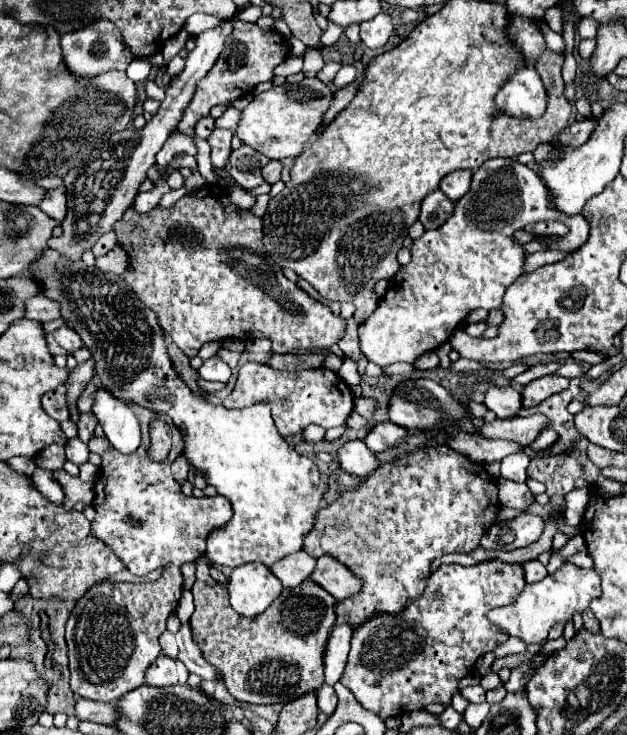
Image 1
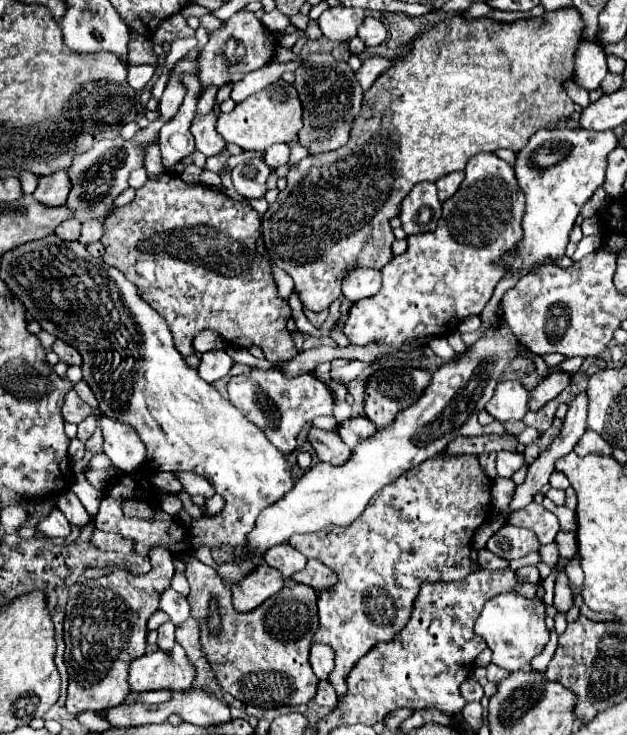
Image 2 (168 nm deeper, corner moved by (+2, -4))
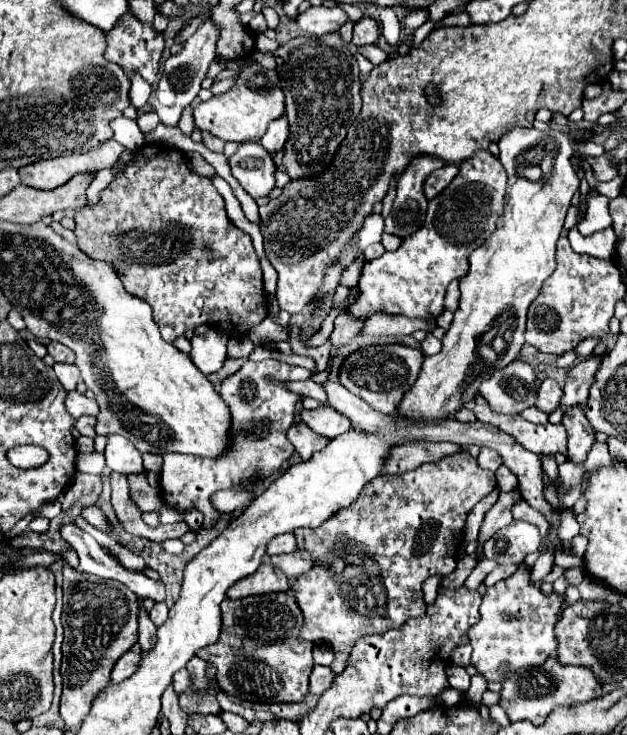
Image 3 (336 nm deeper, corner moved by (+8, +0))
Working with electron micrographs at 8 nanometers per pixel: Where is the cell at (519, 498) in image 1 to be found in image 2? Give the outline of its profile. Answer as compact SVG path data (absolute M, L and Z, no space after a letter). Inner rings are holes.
M496 477L492 485L492 505L498 509L506 509L516 491L516 483L512 479Z

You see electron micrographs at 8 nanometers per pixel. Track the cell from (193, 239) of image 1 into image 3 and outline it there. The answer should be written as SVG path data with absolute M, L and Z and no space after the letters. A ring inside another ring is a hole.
M146 143L146 145L142 145L134 153L132 161L126 163L126 169L122 173L118 173L106 189L100 191L100 201L96 205L80 209L74 219L76 219L76 229L74 229L76 245L86 255L90 255L90 259L98 259L98 261L110 263L118 271L118 277L120 277L124 289L130 295L136 295L136 297L144 299L154 309L154 321L160 327L160 333L162 333L164 341L174 343L176 337L184 335L188 329L196 329L198 325L212 325L216 329L222 329L228 337L236 337L238 339L242 335L248 335L250 327L260 323L266 317L266 297L264 297L264 291L262 291L262 269L260 269L256 251L252 247L252 239L250 239L248 233L244 233L242 229L232 225L232 221L226 215L222 195L212 187L212 179L206 179L206 177L200 177L198 173L194 173L190 169L190 165L188 165L186 153L182 153L182 151L174 149L174 147L168 147L164 143Z

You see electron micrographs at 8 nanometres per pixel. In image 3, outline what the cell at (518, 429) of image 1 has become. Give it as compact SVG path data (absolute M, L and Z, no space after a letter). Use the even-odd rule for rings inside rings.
M408 441L398 447L394 447L394 455L386 461L386 471L382 475L394 475L394 473L404 473L410 469L420 467L422 463L438 461L446 455L452 455L460 451L458 445L454 443L430 443L430 441Z

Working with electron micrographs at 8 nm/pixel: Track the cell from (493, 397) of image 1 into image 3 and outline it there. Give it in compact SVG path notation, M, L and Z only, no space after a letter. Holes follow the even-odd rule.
M516 359L504 369L494 371L494 375L482 383L480 393L496 413L518 415L536 403L538 377L530 363Z

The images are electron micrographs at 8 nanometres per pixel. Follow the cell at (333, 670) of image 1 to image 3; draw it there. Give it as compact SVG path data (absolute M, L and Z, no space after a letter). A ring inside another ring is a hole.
M314 647L312 651L314 655L314 663L320 663L320 665L330 665L334 661L334 653L330 649L324 649L324 647Z

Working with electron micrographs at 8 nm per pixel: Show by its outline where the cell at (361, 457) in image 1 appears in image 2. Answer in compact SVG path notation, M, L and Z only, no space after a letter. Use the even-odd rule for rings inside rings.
M310 429L308 439L312 441L312 445L314 445L320 461L326 461L330 465L346 463L348 461L348 455L352 455L352 449L336 433Z

